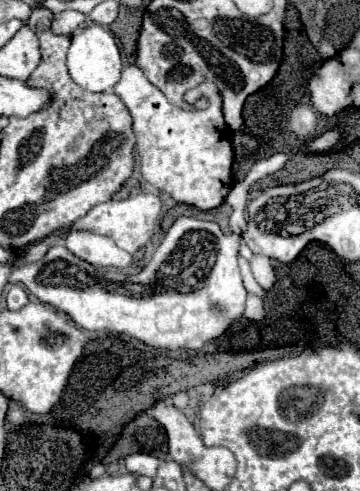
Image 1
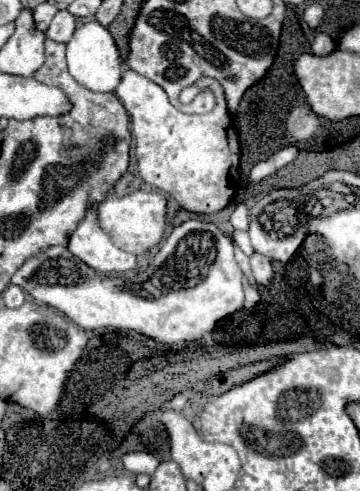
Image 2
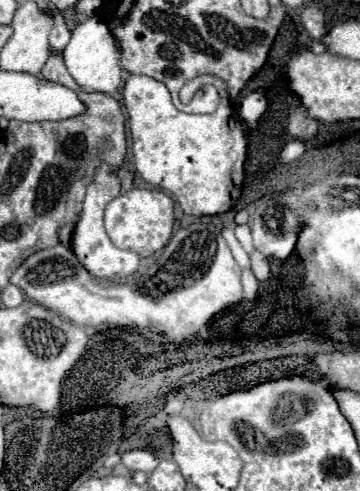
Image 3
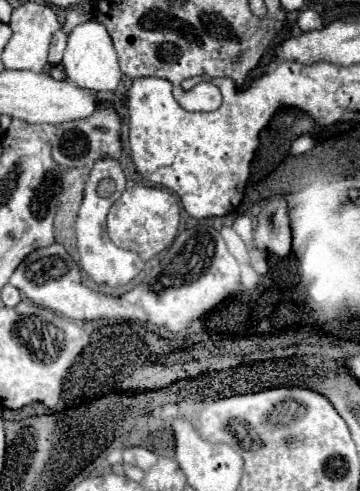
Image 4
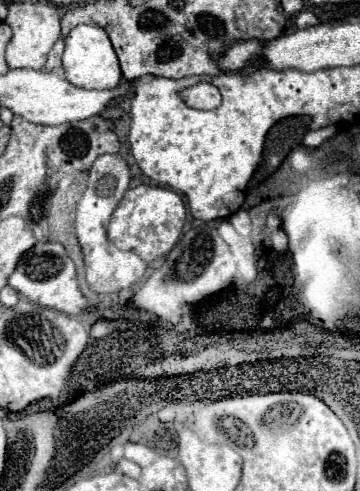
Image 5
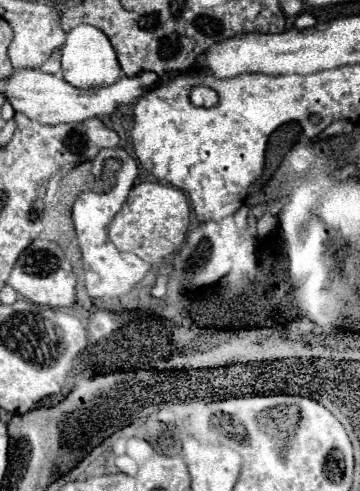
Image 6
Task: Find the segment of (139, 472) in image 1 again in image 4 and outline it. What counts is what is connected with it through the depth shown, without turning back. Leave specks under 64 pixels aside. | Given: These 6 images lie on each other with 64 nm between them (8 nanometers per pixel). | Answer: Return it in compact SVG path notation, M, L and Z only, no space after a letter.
M134 446L134 448L124 448L124 462L126 464L132 464L132 466L138 466L142 470L148 470L156 464L158 456L142 446Z

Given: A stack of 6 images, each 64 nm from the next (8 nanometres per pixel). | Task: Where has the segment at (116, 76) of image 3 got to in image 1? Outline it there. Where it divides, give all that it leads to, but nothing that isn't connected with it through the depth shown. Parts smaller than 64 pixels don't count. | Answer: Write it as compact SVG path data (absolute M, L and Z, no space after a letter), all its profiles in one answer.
M90 24L74 32L68 48L68 72L78 86L90 92L108 92L118 84L120 70L122 70L122 56L110 30L102 28L100 24Z

